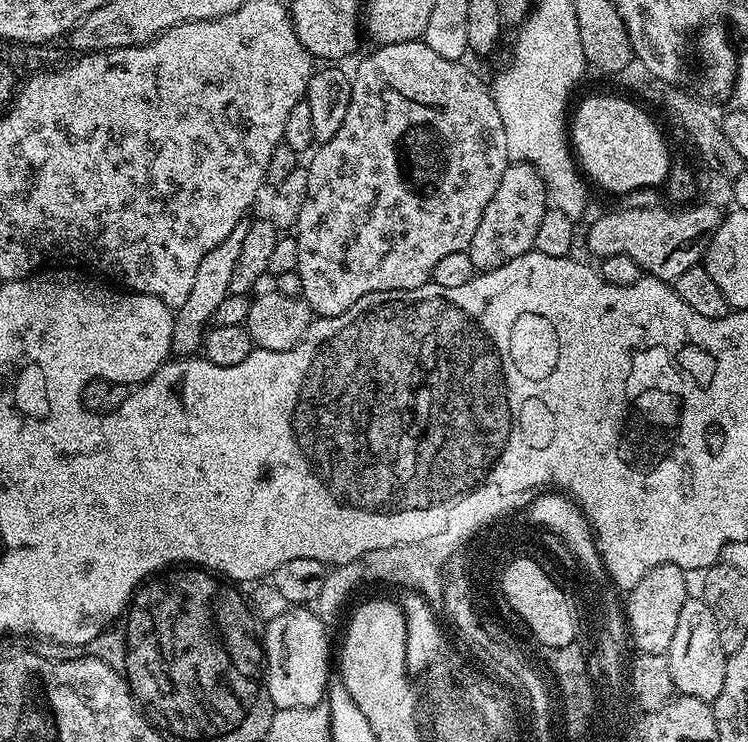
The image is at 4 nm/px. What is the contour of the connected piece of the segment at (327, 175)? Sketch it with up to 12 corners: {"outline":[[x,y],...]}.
{"outline":[[423,39],[351,73],[294,229],[317,317],[468,251],[510,163]]}

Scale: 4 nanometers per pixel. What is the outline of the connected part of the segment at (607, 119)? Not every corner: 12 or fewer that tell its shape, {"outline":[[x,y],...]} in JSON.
{"outline":[[588,96],[570,144],[587,179],[636,192],[668,176],[668,144],[634,101]]}

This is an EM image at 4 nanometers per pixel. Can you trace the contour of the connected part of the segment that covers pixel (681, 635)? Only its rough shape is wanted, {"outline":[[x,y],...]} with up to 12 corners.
{"outline":[[703,598],[682,606],[667,658],[679,695],[718,698],[728,657]]}

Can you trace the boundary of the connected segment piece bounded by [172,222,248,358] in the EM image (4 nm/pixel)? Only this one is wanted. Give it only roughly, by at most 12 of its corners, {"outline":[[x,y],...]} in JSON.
{"outline":[[248,224],[218,242],[175,309],[172,352],[201,351],[214,310],[230,295],[230,273]]}

